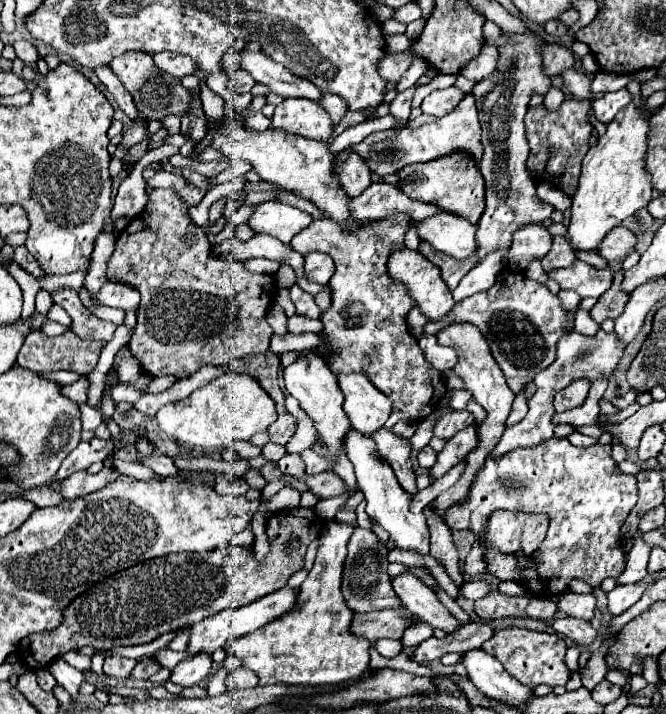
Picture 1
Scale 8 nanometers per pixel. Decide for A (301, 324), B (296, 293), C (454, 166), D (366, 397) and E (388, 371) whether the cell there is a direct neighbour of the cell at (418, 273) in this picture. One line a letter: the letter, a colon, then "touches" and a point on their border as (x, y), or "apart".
A: apart
B: apart
C: apart
D: apart
E: touches (399, 281)

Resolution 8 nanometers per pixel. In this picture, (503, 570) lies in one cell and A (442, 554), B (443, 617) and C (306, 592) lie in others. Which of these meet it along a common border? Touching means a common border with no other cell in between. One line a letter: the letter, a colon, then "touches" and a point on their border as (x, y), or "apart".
A: touches (447, 525)
B: apart
C: apart

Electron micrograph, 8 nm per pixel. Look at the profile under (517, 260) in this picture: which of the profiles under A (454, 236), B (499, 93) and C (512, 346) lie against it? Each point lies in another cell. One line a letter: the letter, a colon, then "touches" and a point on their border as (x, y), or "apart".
A: apart
B: touches (518, 228)
C: touches (515, 269)

